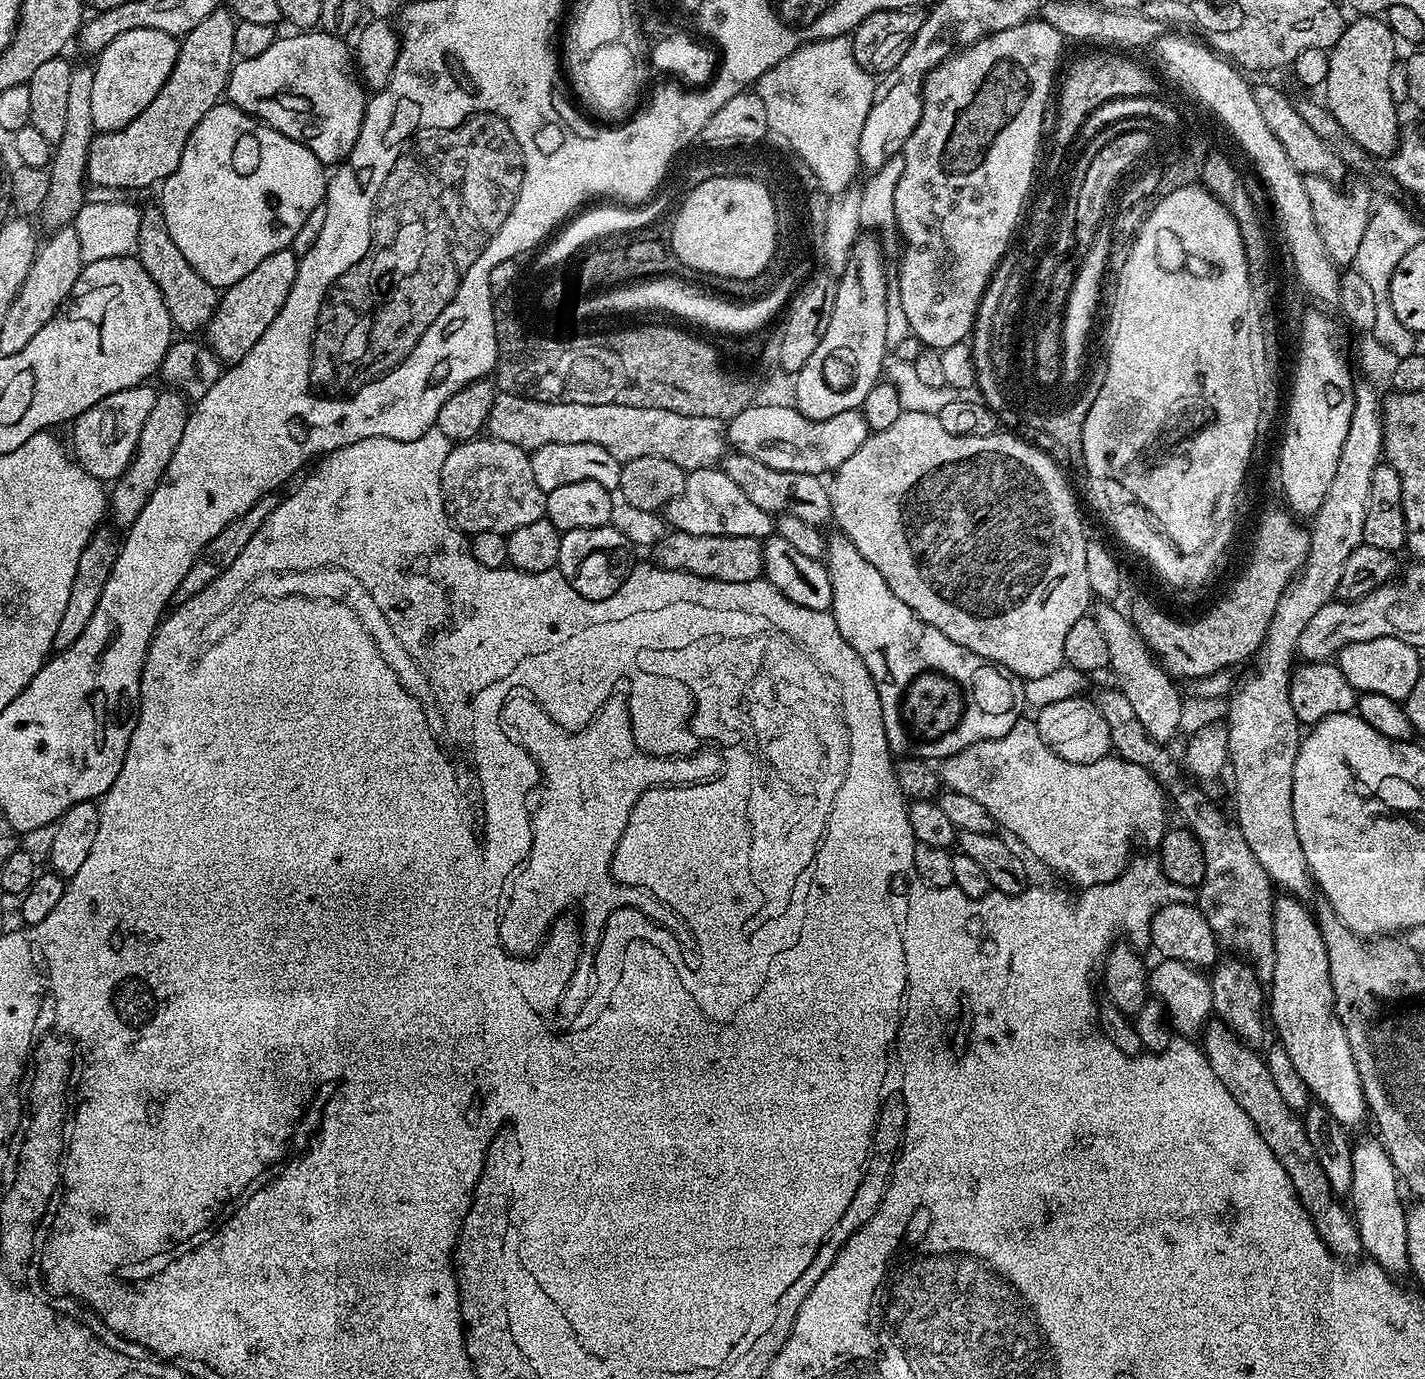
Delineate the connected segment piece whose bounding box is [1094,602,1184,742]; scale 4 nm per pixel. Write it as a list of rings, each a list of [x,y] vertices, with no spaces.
[[[1100,602],[1094,608],[1094,619],[1102,629],[1106,646],[1110,649],[1110,672],[1116,675],[1115,683],[1119,691],[1124,692],[1130,706],[1134,706],[1134,714],[1138,714],[1142,726],[1146,726],[1146,734],[1161,742],[1172,742],[1168,740],[1175,738],[1180,728],[1180,719],[1184,716],[1184,704],[1180,701],[1179,690],[1175,688],[1177,685],[1149,651],[1131,619],[1112,607],[1116,606]]]

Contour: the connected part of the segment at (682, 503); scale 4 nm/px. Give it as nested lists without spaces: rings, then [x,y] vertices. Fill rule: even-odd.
[[[716,466],[689,471],[684,477],[682,494],[675,496],[662,512],[675,531],[686,534],[722,534],[763,541],[774,532],[773,513],[762,510],[762,506],[754,506],[754,502],[738,490],[737,484],[730,482]]]

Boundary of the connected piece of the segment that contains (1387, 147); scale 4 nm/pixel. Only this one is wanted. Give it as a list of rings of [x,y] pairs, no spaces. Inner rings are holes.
[[[1360,14],[1357,20],[1345,23],[1344,32],[1338,42],[1328,52],[1328,76],[1322,85],[1323,103],[1327,105],[1329,114],[1333,115],[1338,125],[1354,142],[1368,151],[1372,157],[1388,158],[1395,151],[1399,142],[1402,120],[1398,113],[1398,105],[1390,94],[1390,70],[1398,63],[1396,45],[1398,40],[1387,23],[1376,14]]]

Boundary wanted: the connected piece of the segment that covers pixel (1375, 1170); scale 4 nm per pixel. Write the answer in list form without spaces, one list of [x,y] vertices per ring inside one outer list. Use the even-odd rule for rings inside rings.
[[[1379,1139],[1360,1140],[1351,1145],[1353,1156],[1353,1184],[1350,1193],[1350,1212],[1360,1231],[1361,1249],[1376,1263],[1382,1265],[1389,1274],[1409,1271],[1406,1250],[1406,1203],[1400,1197],[1402,1181],[1396,1174],[1396,1167],[1388,1157]]]

